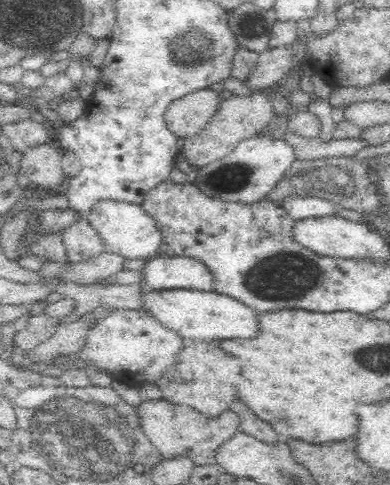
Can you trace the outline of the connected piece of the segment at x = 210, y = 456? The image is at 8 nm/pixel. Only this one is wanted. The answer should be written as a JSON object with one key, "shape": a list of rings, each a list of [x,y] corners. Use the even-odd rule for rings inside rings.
{"shape":[[[160,399],[145,400],[136,407],[136,410],[139,412],[144,434],[165,460],[185,456],[191,458],[196,466],[215,465],[220,469],[217,462],[218,447],[239,431],[239,416],[230,409],[210,418],[196,409]]]}

